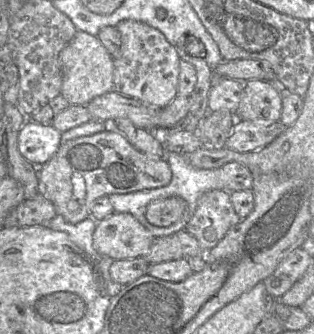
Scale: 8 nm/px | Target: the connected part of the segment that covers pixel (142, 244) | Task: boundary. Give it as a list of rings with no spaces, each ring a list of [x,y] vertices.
[[[113,212],[97,222],[93,246],[103,258],[121,260],[145,255],[154,236],[130,213]]]

